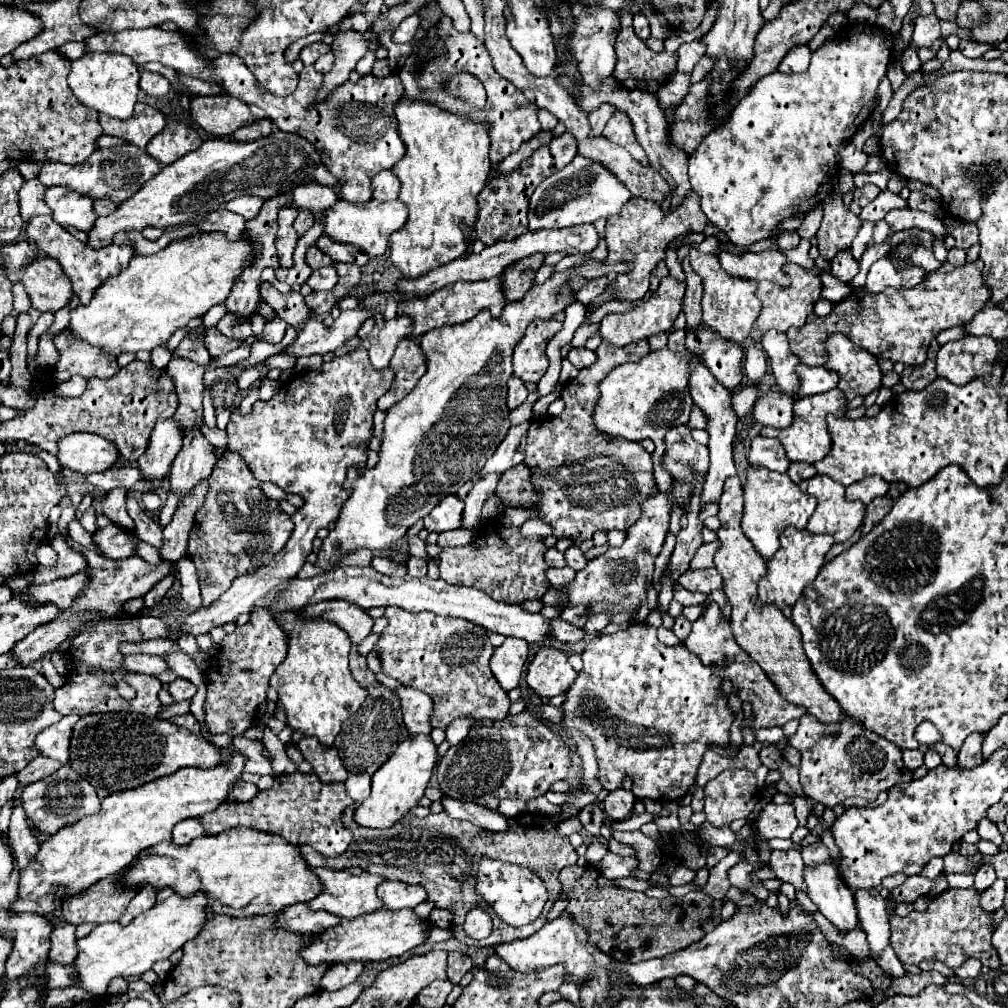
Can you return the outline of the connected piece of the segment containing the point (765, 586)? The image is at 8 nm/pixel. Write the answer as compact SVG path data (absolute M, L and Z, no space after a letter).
M794 526L784 528L780 532L780 548L778 552L766 562L766 574L758 582L760 600L758 604L774 604L778 608L786 608L796 604L802 590L814 582L820 568L824 566L824 556L832 548L834 540L828 534L810 534L808 530L798 530Z

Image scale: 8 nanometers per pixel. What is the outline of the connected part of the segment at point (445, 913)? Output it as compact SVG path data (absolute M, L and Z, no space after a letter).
M436 908L430 914L430 920L436 922L436 926L440 926L440 928L448 928L452 924L452 916L454 916L452 910L448 910L448 908Z

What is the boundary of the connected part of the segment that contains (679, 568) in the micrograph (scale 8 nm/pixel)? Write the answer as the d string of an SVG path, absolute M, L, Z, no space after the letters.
M696 492L688 504L688 526L684 530L678 532L676 536L676 548L674 554L670 558L670 566L668 572L672 572L672 578L676 580L684 570L688 570L688 564L692 560L692 556L696 554L696 548L700 548L702 544L702 520L700 520L700 492Z

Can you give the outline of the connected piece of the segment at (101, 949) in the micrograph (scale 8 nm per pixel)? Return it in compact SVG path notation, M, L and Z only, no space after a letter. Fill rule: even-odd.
M202 892L182 898L172 894L164 902L156 902L154 908L134 918L128 926L120 926L118 922L100 924L96 926L90 936L78 940L78 958L72 966L60 966L54 962L46 964L46 986L48 990L66 988L66 986L80 986L90 994L106 994L106 986L112 978L138 978L146 970L152 968L156 960L170 958L172 952L180 950L188 940L196 938L204 924L208 922L206 912L206 898ZM72 970L78 970L78 982L72 982Z

